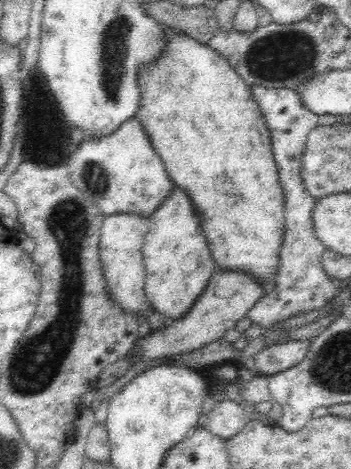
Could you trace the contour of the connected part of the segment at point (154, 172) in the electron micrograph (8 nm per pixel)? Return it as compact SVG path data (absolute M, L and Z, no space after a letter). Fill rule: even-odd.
M136 116L121 123L109 135L86 135L69 155L67 166L73 185L87 195L104 216L136 213L149 217L174 185Z

